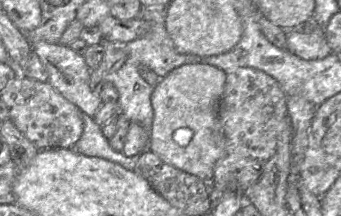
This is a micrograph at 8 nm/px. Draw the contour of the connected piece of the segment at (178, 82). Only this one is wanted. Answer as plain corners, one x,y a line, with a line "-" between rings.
191,63
160,79
151,94
154,116
148,150
163,162
195,175
213,179
214,166
225,154
226,140
219,120
219,103
227,73
213,65

